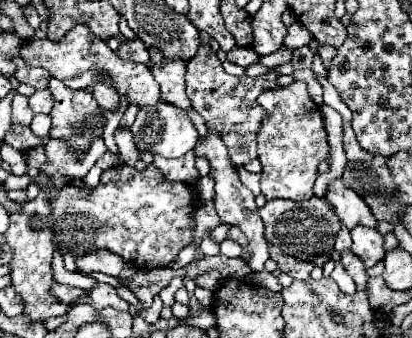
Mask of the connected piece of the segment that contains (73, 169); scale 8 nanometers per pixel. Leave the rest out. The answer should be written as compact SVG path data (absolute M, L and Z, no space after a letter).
M93 137L83 157L81 153L73 151L73 147L65 139L49 139L45 145L49 167L45 167L43 173L47 173L53 179L53 185L59 189L65 185L67 177L85 177L99 159L99 155L105 151L107 147L103 143L103 137Z

